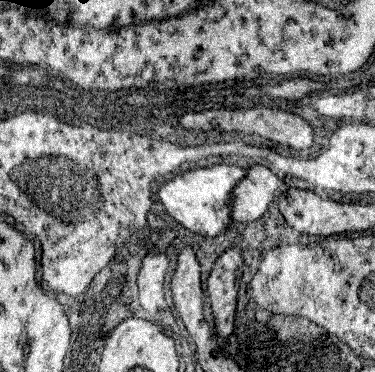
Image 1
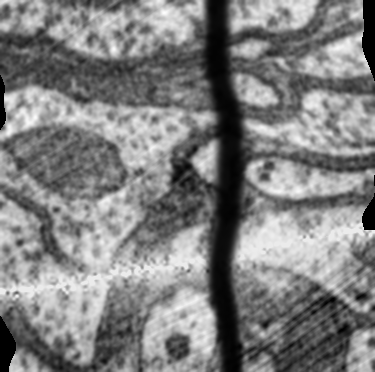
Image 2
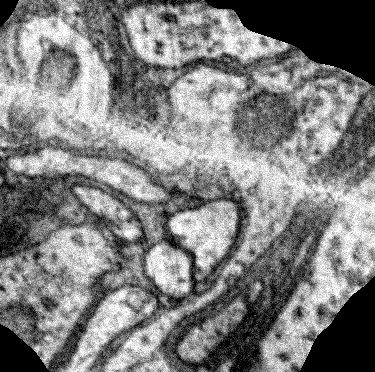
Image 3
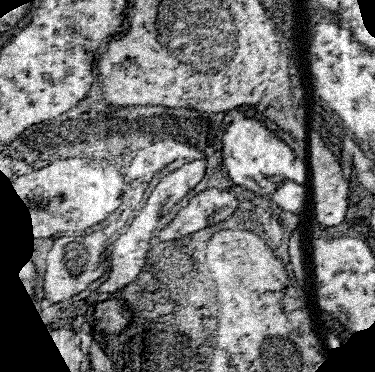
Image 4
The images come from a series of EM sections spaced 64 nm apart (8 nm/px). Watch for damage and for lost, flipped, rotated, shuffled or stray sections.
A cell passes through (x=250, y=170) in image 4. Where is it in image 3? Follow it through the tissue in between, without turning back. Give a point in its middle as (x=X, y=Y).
(x=211, y=234)

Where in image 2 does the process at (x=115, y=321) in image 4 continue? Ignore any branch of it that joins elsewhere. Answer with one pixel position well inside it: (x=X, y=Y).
(x=257, y=368)

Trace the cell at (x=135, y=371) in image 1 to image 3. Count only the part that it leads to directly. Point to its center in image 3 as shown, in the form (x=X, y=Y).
(x=71, y=81)

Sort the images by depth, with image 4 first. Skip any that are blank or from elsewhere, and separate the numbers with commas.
4, 2, 1, 3

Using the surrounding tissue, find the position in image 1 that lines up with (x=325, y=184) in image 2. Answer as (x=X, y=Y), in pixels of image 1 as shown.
(x=344, y=221)

